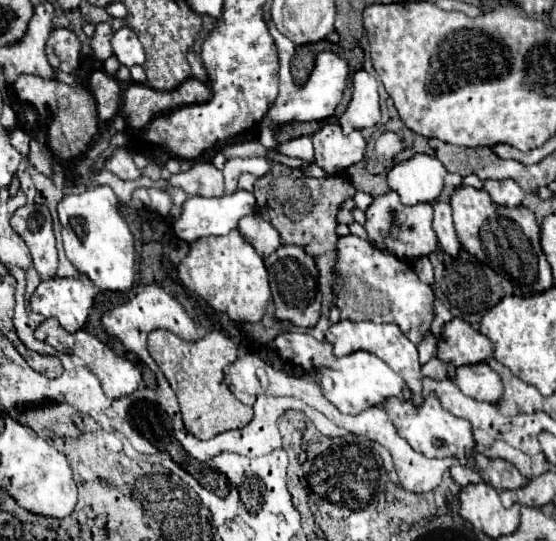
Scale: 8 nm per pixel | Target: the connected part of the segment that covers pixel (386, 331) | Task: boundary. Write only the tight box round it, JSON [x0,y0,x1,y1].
[326,321,422,405]

